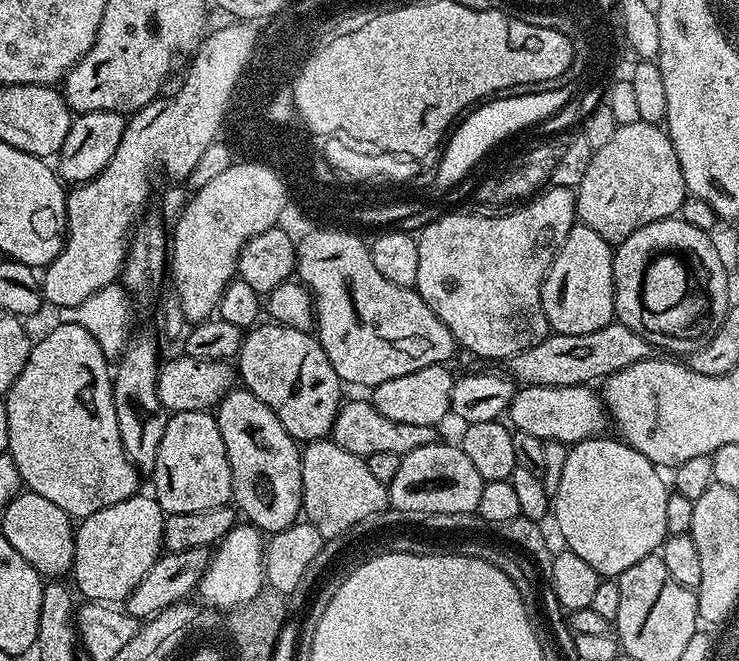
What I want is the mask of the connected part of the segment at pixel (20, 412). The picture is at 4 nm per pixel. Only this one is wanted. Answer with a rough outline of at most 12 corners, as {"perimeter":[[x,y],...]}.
{"perimeter":[[33,343],[3,401],[23,487],[73,518],[137,495],[109,357]]}

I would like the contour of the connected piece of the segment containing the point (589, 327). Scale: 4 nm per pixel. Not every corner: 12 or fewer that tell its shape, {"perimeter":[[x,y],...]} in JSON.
{"perimeter":[[573,224],[540,291],[553,333],[616,314],[613,245]]}

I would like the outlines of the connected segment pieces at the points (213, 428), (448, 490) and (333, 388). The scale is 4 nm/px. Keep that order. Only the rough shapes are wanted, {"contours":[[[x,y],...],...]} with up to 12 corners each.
{"contours":[[[211,411],[169,415],[150,480],[168,516],[232,500]],[[455,443],[418,446],[388,484],[391,507],[475,513],[486,481]],[[257,323],[238,376],[293,440],[325,439],[342,381],[311,331]]]}

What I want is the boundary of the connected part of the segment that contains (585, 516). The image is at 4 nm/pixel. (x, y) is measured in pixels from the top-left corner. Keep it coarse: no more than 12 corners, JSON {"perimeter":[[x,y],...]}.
{"perimeter":[[619,438],[568,448],[567,551],[619,578],[669,535],[661,469]]}

